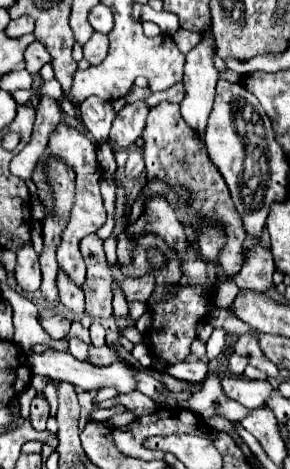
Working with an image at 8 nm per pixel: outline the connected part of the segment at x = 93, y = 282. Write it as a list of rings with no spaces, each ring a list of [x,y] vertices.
[[[98,235],[84,237],[84,261],[88,265],[86,281],[82,285],[86,293],[86,313],[92,319],[108,319],[112,305],[110,283],[118,281],[126,299],[136,299],[136,279],[126,279],[118,267],[110,269],[104,257],[104,247]]]

